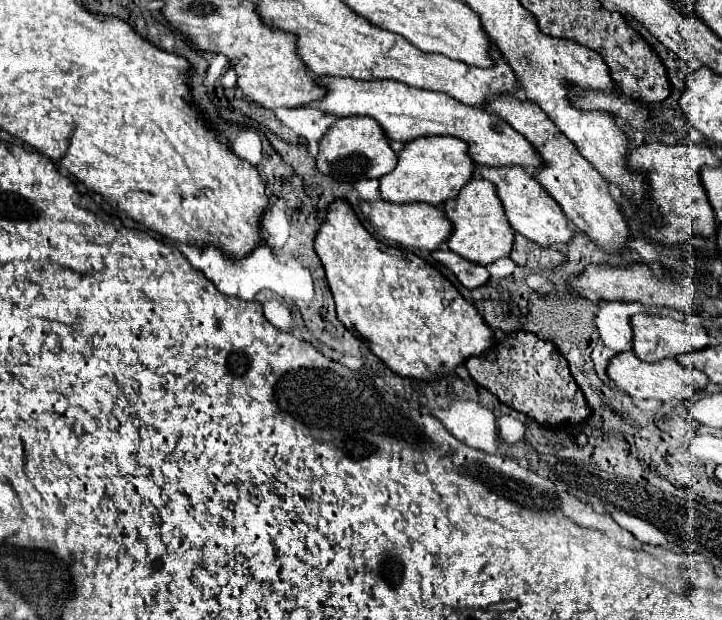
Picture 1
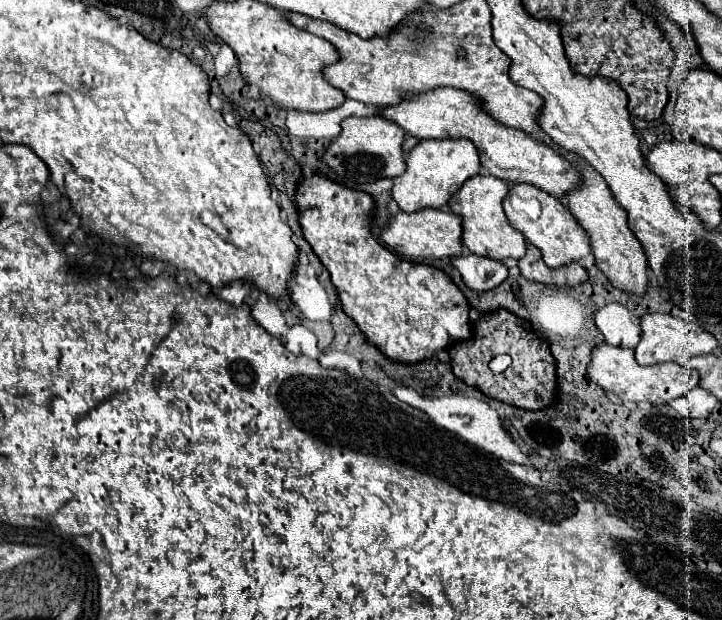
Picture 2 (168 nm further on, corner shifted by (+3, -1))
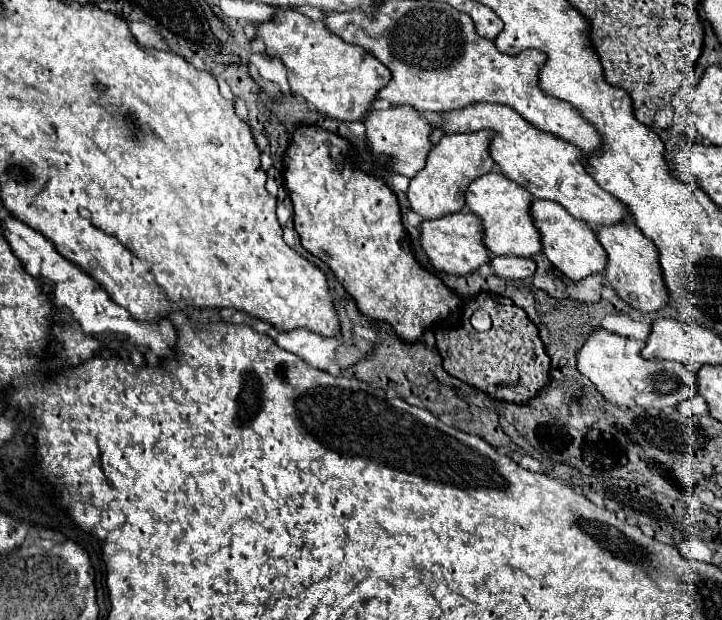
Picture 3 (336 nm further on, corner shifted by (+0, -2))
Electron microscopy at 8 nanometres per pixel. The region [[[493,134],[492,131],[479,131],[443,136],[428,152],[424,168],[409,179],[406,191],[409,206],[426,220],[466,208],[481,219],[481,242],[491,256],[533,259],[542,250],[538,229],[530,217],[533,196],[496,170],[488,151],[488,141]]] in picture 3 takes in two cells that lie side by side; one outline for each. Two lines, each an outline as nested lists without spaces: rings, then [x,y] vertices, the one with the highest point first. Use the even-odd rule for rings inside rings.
[[[479,131],[443,136],[428,152],[424,168],[409,179],[406,196],[410,202],[410,209],[426,220],[438,219],[464,210],[465,192],[468,186],[476,178],[496,170],[496,165],[488,151],[488,141],[493,134],[492,131]]]
[[[493,170],[476,178],[465,192],[465,208],[481,219],[481,242],[491,256],[519,256],[533,259],[542,250],[538,229],[530,217],[533,196],[523,186],[519,186]]]

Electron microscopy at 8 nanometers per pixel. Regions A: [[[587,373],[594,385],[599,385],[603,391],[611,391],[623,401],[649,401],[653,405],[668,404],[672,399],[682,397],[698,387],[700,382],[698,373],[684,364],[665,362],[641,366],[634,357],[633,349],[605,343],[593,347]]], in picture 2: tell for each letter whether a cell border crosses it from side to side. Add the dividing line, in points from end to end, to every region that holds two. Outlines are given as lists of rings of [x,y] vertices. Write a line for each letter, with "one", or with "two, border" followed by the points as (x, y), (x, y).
A: one

